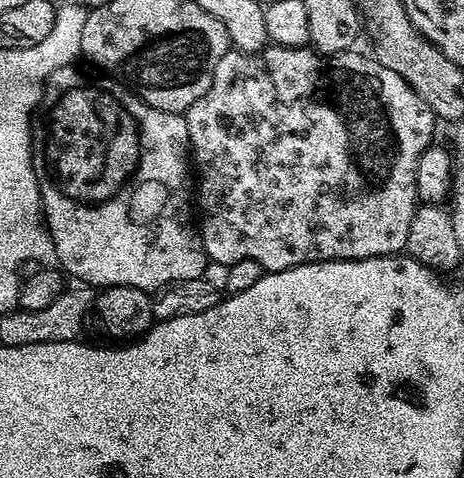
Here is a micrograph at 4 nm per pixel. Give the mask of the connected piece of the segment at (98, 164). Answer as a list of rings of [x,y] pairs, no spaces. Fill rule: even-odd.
[[[120,82],[105,83],[109,84],[77,84],[74,88],[67,89],[54,102],[53,109],[49,112],[49,125],[45,128],[45,172],[43,168],[43,175],[40,177],[41,210],[45,227],[53,239],[57,264],[77,279],[74,281],[97,290],[111,286],[135,286],[152,293],[181,280],[204,277],[207,257],[205,247],[201,245],[201,233],[195,223],[195,208],[191,203],[191,149],[184,115],[180,112],[155,110],[155,106],[141,103],[137,93]]]

